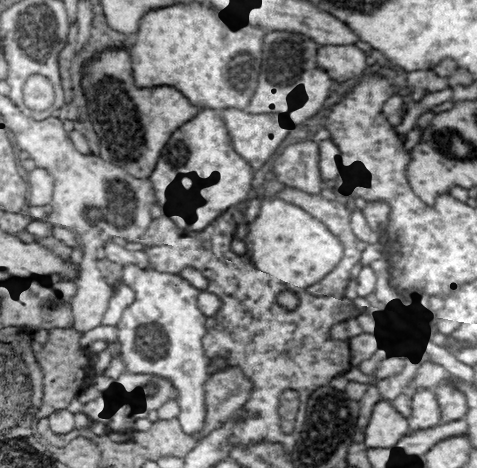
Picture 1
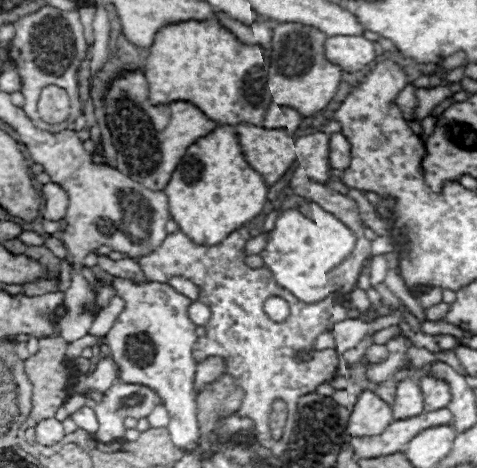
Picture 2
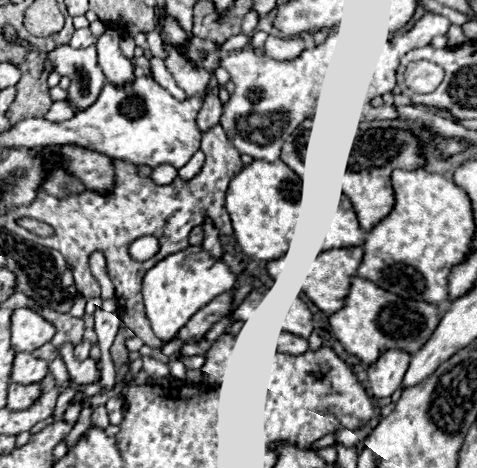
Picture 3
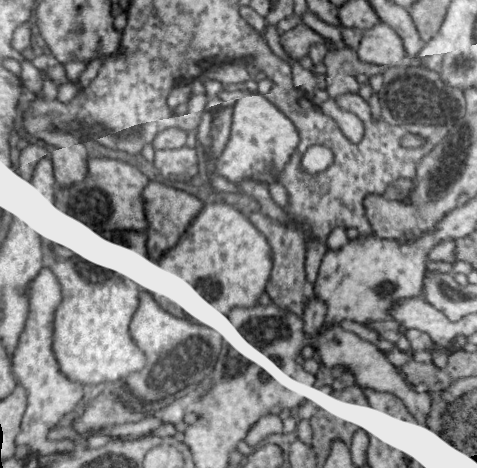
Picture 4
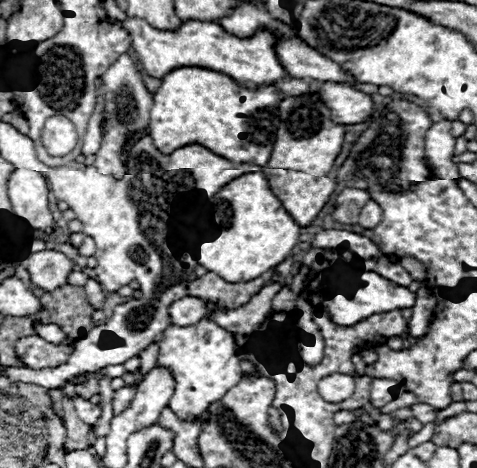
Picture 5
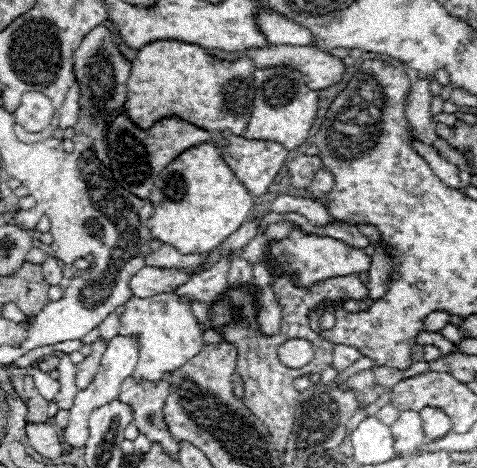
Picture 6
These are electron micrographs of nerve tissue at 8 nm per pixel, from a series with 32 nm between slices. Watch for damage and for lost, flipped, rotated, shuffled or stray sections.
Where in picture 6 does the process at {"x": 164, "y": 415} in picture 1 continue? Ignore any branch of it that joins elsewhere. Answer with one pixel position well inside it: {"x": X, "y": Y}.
{"x": 202, "y": 408}

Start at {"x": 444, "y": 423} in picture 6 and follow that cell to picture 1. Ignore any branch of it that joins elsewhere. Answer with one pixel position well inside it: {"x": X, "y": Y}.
{"x": 453, "y": 405}

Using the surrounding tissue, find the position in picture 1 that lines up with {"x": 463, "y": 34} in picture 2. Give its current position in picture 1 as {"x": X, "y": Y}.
{"x": 452, "y": 43}

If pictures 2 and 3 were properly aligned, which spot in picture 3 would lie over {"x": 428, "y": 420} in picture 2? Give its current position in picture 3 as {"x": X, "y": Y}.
{"x": 2, "y": 385}

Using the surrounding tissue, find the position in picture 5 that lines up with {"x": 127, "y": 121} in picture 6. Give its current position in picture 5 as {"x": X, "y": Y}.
{"x": 149, "y": 149}

